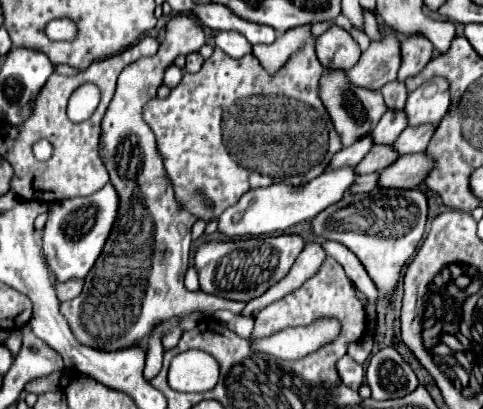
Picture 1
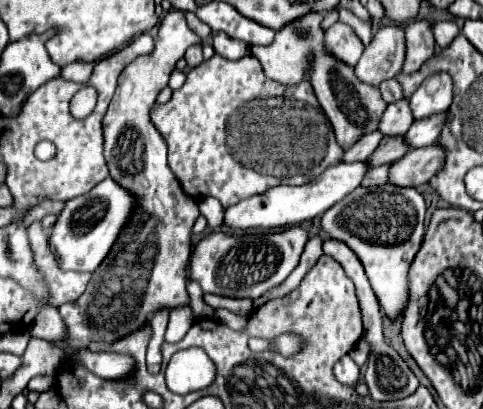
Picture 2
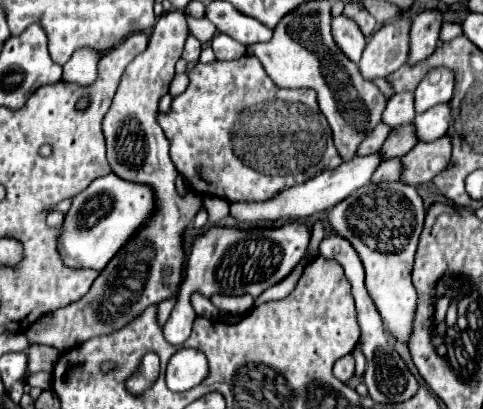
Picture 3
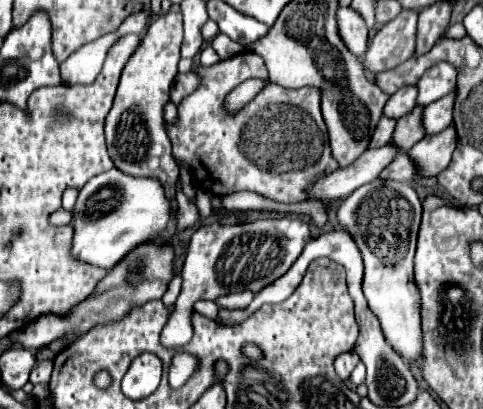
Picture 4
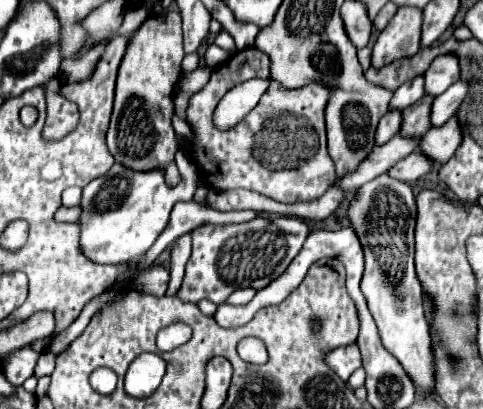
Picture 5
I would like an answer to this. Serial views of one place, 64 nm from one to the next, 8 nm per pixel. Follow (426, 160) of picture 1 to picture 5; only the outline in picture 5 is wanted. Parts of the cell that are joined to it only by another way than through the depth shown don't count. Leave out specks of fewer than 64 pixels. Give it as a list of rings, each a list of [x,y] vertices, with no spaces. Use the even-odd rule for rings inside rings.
[[[452,116],[444,126],[440,128],[430,128],[422,140],[420,140],[420,150],[432,158],[438,164],[448,162],[454,152],[458,150],[458,146],[462,144],[462,130],[460,130],[460,122],[456,116]]]

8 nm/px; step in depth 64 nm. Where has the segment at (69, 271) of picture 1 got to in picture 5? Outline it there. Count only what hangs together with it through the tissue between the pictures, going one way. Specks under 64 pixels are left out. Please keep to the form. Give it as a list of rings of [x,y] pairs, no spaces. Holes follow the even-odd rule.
[[[114,164],[108,174],[92,180],[88,188],[84,188],[82,194],[82,236],[80,236],[80,250],[84,256],[88,256],[92,262],[98,264],[114,264],[120,266],[130,260],[138,260],[142,252],[146,252],[154,240],[160,236],[168,222],[168,214],[172,206],[178,200],[188,200],[188,198],[176,198],[176,188],[168,188],[164,182],[164,170],[154,168],[152,172],[134,172],[130,168],[124,168],[122,164]]]

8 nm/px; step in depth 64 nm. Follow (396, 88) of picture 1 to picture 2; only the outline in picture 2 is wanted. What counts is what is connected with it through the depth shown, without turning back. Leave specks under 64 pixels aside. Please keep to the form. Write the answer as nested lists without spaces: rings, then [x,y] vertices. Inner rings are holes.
[[[386,80],[386,82],[380,84],[378,88],[380,88],[380,92],[382,92],[382,98],[384,98],[388,104],[402,98],[402,88],[400,88],[400,84],[398,84],[396,80]]]

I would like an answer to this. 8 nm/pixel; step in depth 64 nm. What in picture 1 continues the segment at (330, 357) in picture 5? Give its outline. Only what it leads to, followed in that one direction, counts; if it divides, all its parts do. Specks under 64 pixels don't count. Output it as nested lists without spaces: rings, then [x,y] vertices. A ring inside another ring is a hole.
[[[348,354],[338,360],[336,368],[338,368],[338,374],[344,380],[344,384],[348,384],[352,390],[358,390],[360,384],[364,382],[364,368],[360,364],[356,364]]]

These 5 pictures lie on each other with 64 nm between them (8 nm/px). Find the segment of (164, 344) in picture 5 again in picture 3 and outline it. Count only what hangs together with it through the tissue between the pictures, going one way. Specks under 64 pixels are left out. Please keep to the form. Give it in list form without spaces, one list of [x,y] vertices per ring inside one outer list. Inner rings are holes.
[[[302,222],[282,224],[282,228],[226,228],[226,226],[210,226],[202,230],[192,244],[190,256],[186,260],[186,272],[180,284],[180,294],[176,304],[164,324],[164,338],[182,346],[192,331],[196,318],[191,308],[190,297],[194,292],[210,298],[214,294],[250,294],[258,298],[266,288],[286,278],[294,266],[306,254],[310,242],[310,230]]]

